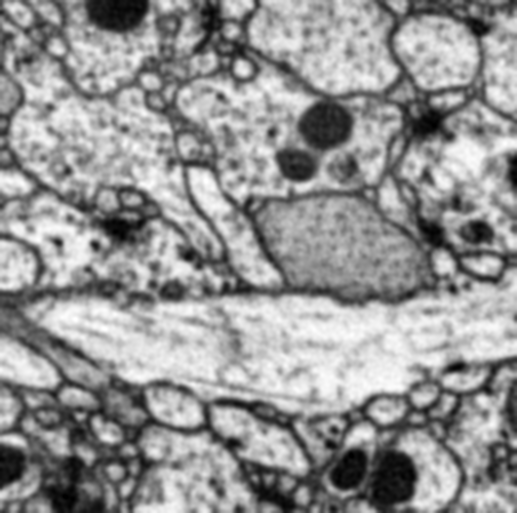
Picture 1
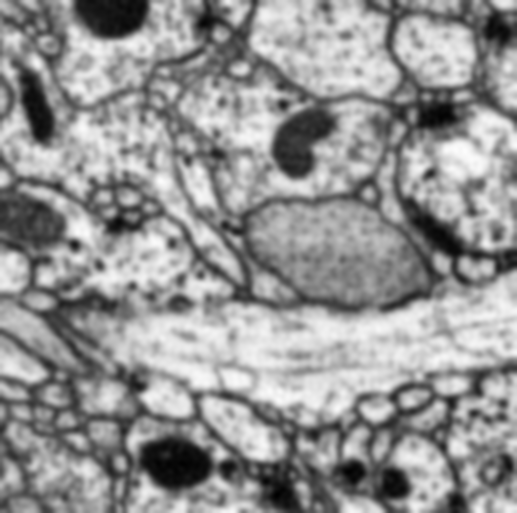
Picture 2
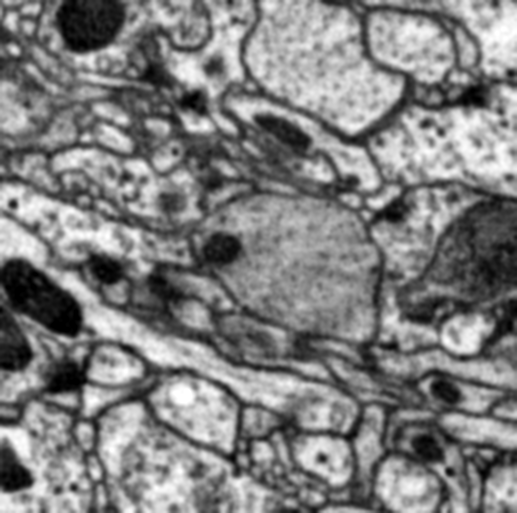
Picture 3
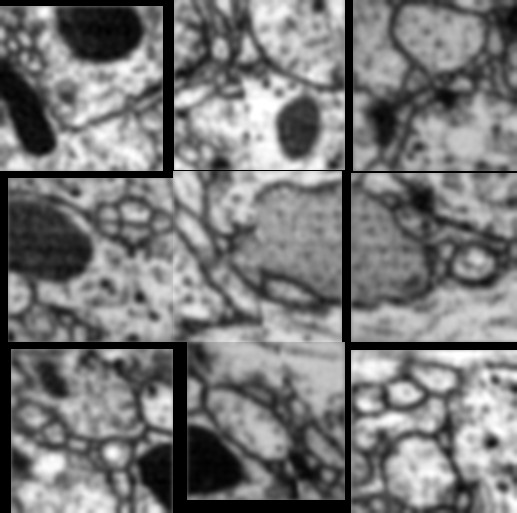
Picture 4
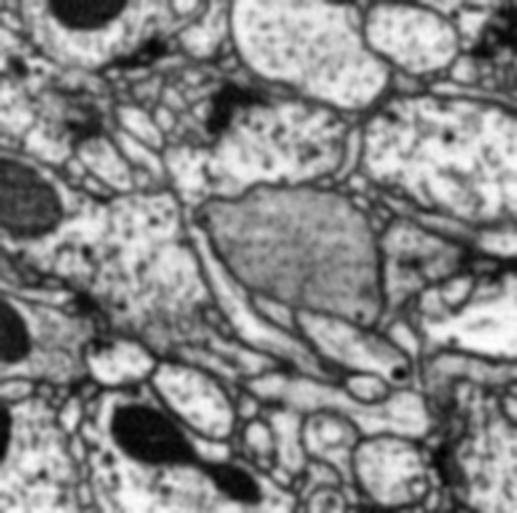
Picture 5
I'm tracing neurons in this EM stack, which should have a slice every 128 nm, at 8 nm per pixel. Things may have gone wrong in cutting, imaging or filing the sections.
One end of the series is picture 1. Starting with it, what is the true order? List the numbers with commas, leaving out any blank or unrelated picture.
1, 2, 4, 5, 3

